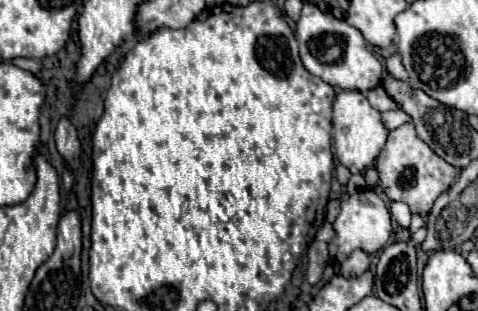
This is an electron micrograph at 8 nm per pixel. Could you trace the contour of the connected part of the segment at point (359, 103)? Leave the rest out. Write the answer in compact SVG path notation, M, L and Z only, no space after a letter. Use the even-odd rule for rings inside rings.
M342 90L336 94L334 98L334 154L340 164L344 164L352 174L366 172L370 166L374 166L374 160L378 156L378 150L384 146L386 136L388 136L388 130L380 122L380 112L370 106L364 94L356 90Z

